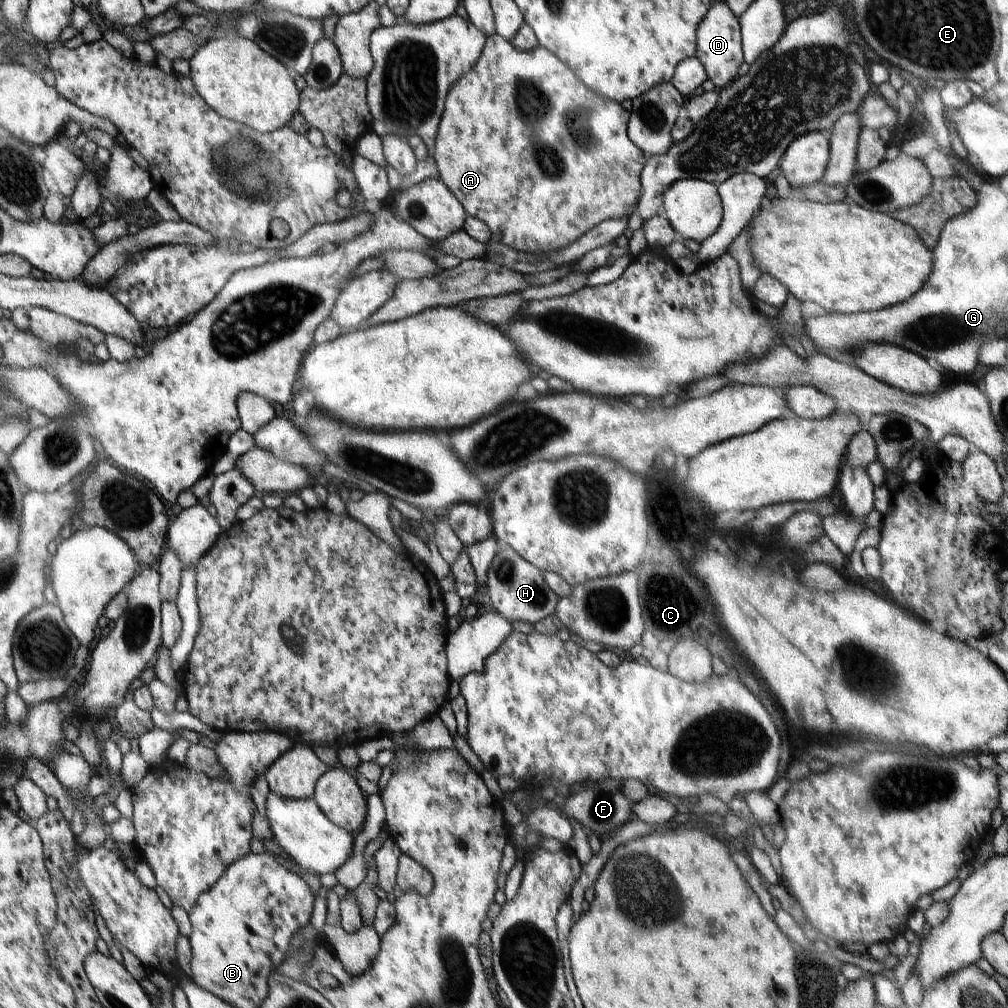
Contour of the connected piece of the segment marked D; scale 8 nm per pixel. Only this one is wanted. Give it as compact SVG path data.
M716 1L715 4L710 5L704 20L699 22L696 40L695 56L704 65L708 79L717 86L718 90L723 89L738 76L738 67L745 62L742 55L739 20L727 3Z

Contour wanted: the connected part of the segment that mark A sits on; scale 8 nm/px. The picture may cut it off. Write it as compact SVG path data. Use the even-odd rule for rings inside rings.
M495 32L493 35L487 36L482 54L475 62L475 65L466 74L463 74L448 91L445 109L439 122L433 156L437 164L437 170L440 173L440 181L458 199L458 202L464 207L468 215L479 218L486 223L486 226L490 229L492 240L525 253L547 253L548 251L564 248L571 242L577 241L578 238L586 234L591 228L598 226L602 221L630 217L632 212L635 212L635 206L641 193L640 175L646 160L644 159L643 150L640 150L628 138L627 124L630 120L630 115L631 112L626 111L621 103L590 90L574 74L574 71L570 70L569 66L566 66L566 63L563 63L546 48L538 46L534 50L521 51L511 41L507 41ZM580 108L584 108L588 116L596 117L596 122L600 124L600 128L610 126L612 134L610 136L600 136L600 132L598 132L596 140L592 140L594 144L580 146L572 138L570 128L566 124L568 114L576 112Z

